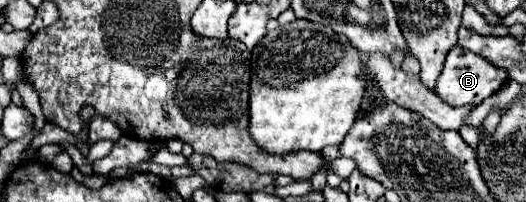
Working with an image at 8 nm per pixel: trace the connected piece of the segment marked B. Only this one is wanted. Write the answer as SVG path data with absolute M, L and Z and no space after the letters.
M455 45L445 61L445 67L437 79L437 87L435 93L449 105L459 107L459 105L479 105L485 97L493 95L505 81L507 81L507 71L493 65L489 59L485 59L483 55L471 53L467 49L463 49L461 45Z

